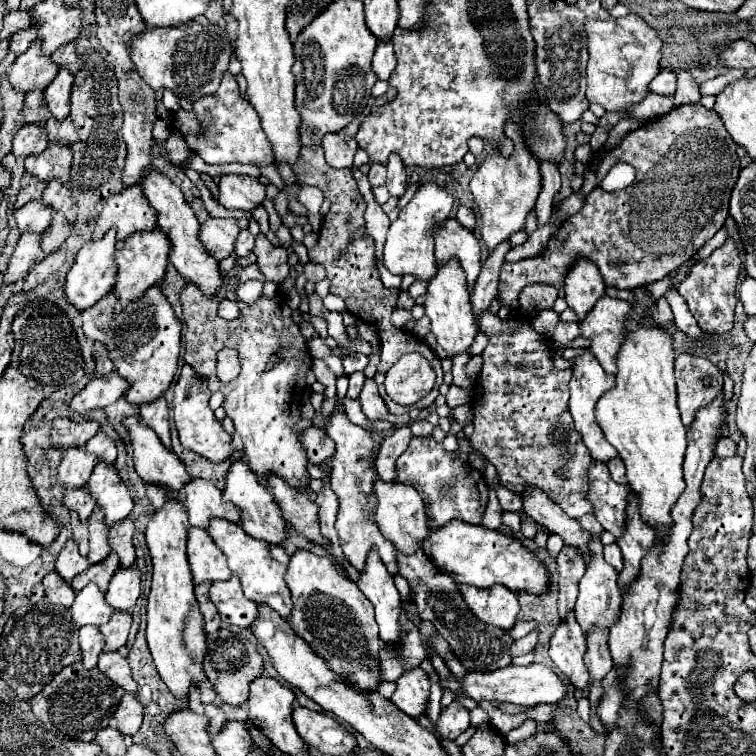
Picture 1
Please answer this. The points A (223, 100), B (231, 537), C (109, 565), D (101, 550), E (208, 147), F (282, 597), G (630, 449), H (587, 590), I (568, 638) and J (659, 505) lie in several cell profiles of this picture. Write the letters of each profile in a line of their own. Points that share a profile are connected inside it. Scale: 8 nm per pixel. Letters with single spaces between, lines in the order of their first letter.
A E
B F
C
D
G J
H
I

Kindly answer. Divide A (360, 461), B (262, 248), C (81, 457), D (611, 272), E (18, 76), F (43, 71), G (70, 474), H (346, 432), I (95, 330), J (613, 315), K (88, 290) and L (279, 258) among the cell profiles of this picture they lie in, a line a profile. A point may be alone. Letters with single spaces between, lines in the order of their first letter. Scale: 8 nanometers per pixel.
A H
B L
C G
D
E F
I
J
K

